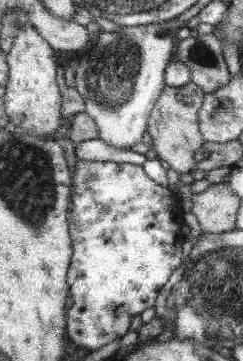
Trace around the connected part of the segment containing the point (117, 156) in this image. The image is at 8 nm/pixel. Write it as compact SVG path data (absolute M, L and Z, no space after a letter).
M88 139L76 144L74 154L77 159L95 162L115 162L116 164L143 164L146 161L144 155L131 151L131 149L119 150L105 144L99 139Z

